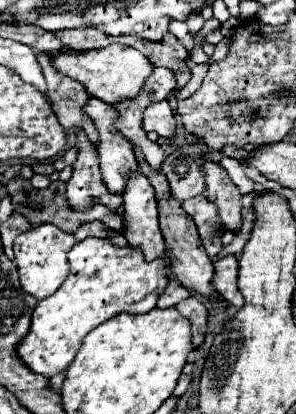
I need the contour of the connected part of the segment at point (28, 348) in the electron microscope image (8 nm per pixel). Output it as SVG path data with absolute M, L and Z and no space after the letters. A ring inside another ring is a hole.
M86 238L68 252L70 274L56 294L40 300L32 314L28 336L18 344L18 354L30 370L52 378L68 368L78 354L84 336L104 320L120 314L144 314L152 310L168 286L168 256L148 262L140 248L118 248L108 238Z

